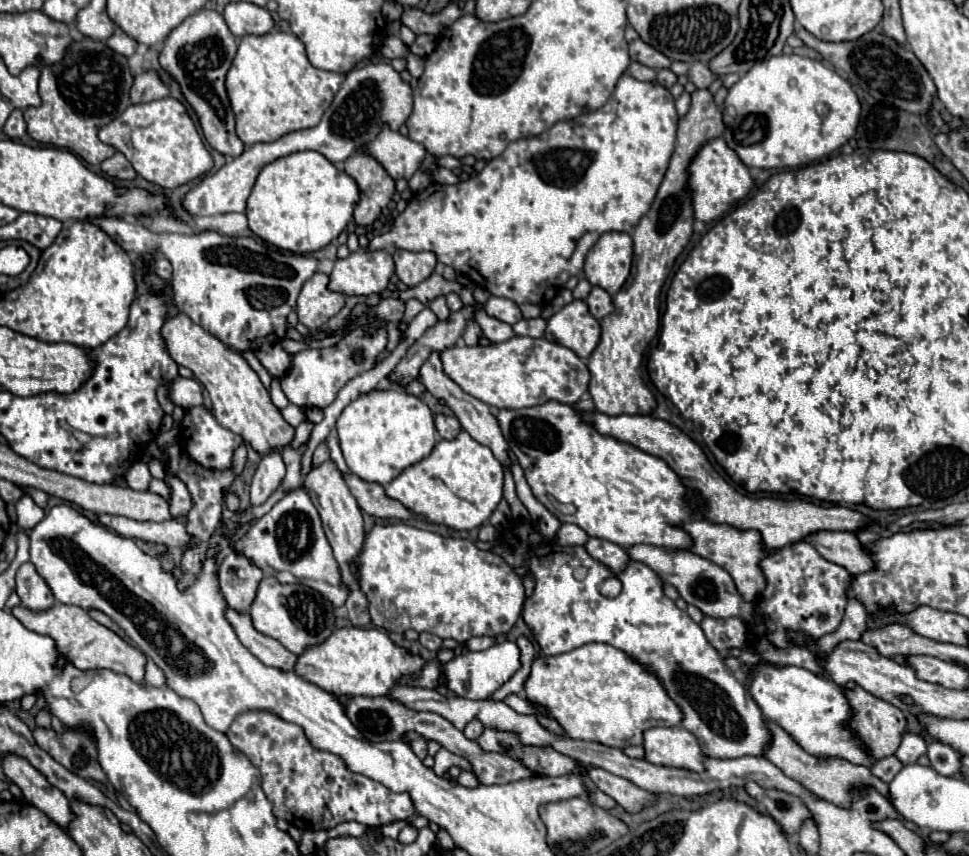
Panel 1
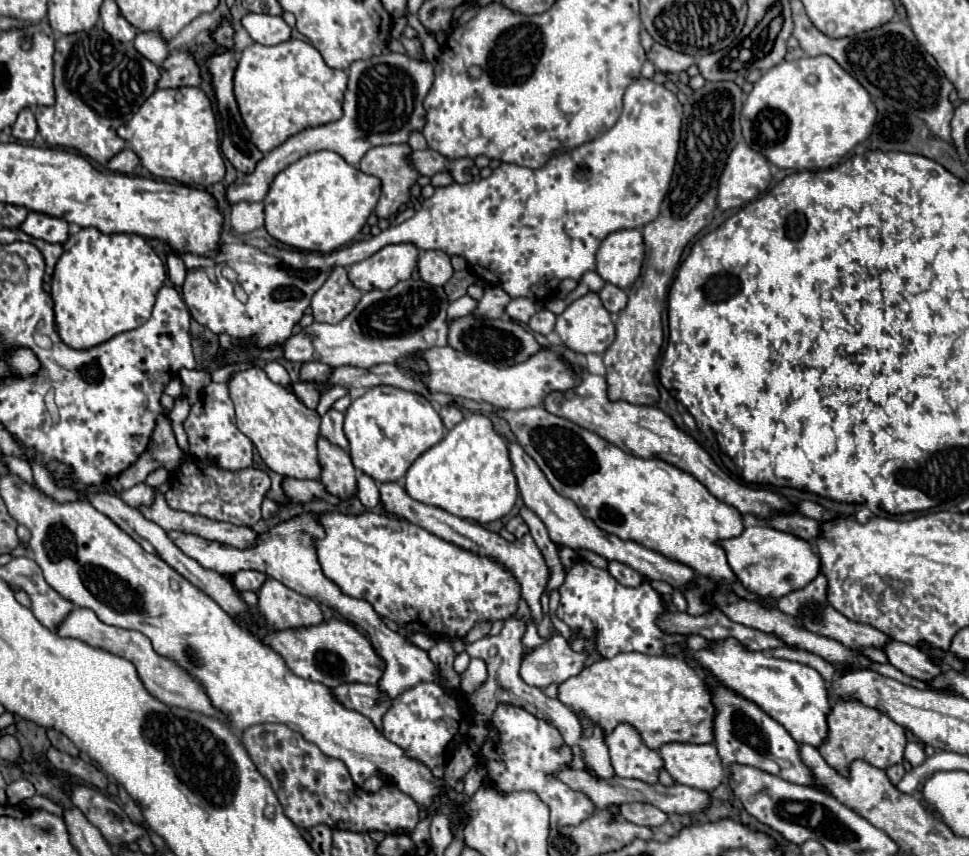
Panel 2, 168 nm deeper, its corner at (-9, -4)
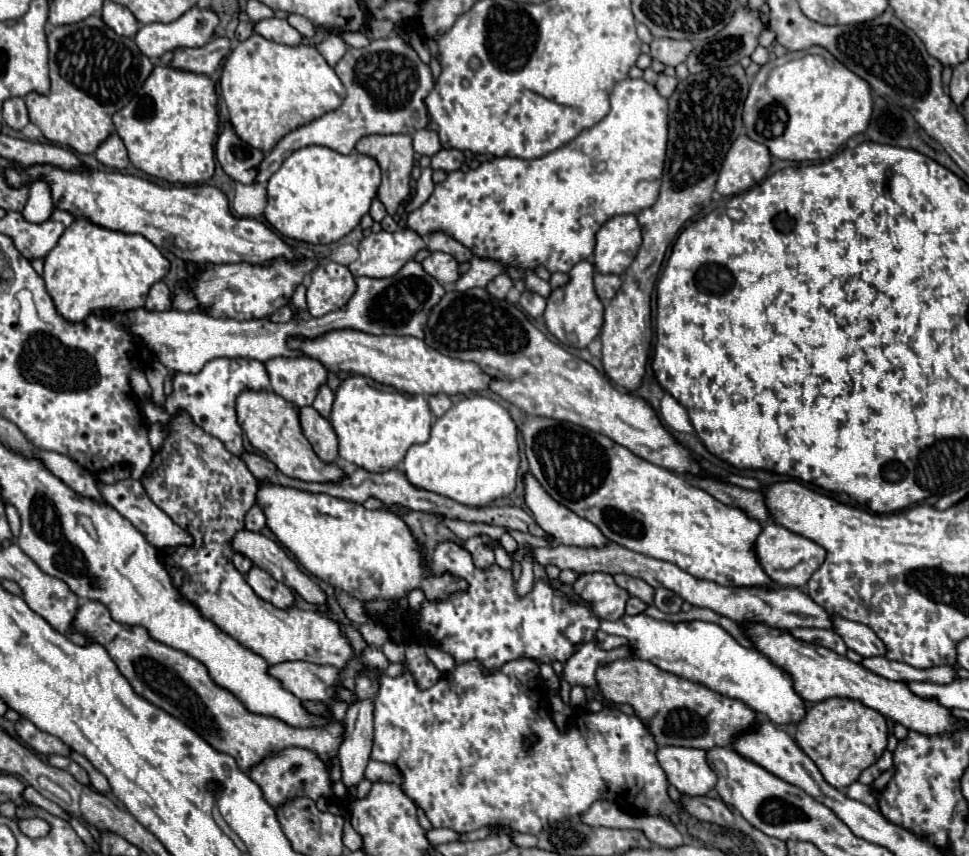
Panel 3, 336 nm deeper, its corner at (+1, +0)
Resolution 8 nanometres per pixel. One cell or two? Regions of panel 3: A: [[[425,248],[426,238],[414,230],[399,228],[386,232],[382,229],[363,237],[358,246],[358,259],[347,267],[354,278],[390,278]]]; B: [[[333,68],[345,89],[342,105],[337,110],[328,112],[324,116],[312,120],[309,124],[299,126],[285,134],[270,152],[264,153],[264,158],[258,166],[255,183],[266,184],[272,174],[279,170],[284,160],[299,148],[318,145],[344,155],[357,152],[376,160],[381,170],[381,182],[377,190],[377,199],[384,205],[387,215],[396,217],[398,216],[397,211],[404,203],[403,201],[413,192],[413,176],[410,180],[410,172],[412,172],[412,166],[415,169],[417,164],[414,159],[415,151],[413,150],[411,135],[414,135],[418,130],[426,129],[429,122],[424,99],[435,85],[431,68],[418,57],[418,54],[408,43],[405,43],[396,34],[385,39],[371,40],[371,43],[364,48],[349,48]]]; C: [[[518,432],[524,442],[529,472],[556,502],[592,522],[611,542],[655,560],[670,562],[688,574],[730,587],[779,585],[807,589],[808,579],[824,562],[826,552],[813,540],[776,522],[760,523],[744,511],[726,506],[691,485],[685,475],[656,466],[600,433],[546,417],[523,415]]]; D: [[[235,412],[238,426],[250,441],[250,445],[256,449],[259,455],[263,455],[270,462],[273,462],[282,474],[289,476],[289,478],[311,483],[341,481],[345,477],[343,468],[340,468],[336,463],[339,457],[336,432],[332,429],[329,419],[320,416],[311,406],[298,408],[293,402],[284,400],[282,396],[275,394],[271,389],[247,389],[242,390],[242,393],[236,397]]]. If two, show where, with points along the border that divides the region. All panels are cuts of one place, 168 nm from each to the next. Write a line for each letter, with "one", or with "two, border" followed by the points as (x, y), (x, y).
A: one
B: two, border (410, 135), (406, 133), (365, 135), (355, 145), (355, 151)
C: two, border (763, 523), (753, 541), (753, 552), (759, 566), (773, 584)
D: two, border (299, 408), (299, 424), (305, 439), (313, 451), (325, 462), (335, 463)

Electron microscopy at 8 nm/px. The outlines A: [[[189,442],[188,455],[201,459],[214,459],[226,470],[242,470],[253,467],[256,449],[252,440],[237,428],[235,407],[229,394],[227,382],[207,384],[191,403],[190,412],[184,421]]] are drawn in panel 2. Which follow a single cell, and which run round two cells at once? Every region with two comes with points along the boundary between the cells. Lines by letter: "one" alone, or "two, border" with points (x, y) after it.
A: one

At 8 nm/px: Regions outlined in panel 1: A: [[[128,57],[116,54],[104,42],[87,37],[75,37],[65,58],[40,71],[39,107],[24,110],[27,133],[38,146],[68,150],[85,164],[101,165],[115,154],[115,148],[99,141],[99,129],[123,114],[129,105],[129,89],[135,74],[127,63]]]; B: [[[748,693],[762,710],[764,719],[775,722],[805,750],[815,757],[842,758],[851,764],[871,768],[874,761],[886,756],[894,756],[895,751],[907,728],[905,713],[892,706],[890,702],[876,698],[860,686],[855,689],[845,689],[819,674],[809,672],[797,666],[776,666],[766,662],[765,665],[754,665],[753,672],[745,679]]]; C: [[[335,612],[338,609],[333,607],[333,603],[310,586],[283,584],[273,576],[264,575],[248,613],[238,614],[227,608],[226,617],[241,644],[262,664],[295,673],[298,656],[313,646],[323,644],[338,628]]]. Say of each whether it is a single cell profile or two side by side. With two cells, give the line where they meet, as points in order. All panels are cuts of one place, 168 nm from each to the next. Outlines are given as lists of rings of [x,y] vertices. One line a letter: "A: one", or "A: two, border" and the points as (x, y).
A: one
B: two, border (846, 690), (846, 698), (854, 710), (854, 714), (850, 719), (850, 725), (874, 760)
C: two, border (249, 613), (252, 625), (258, 631), (273, 637), (297, 656)

